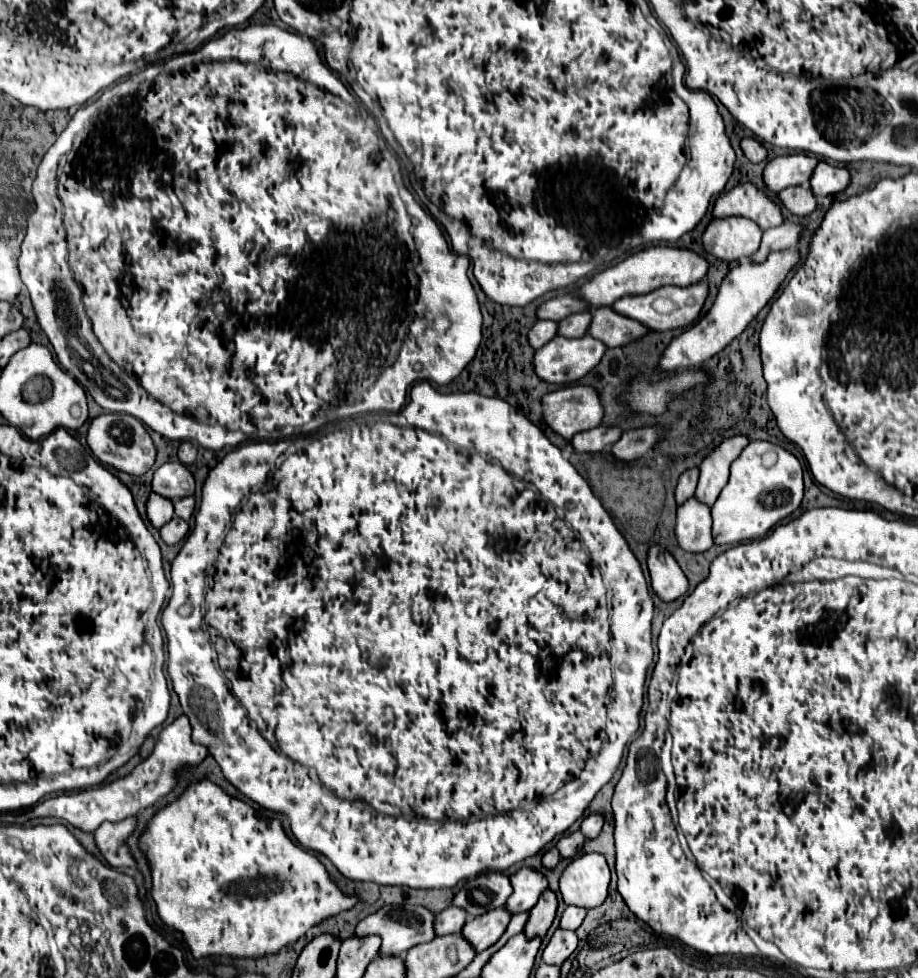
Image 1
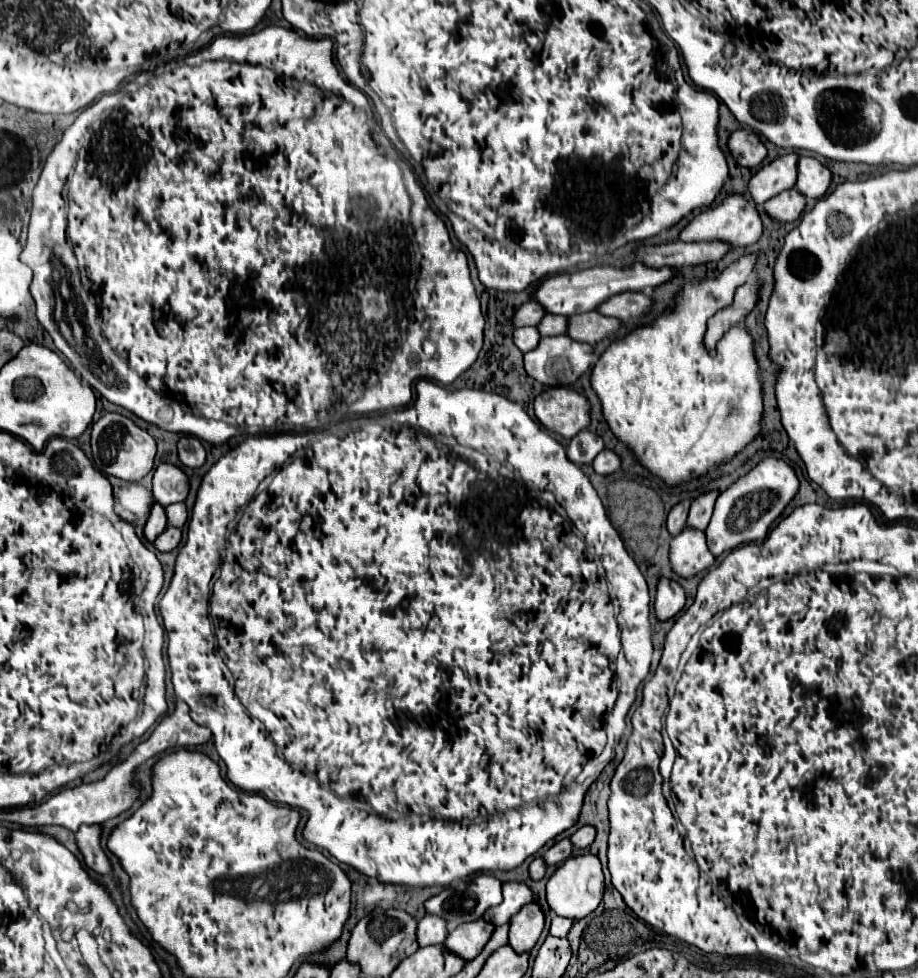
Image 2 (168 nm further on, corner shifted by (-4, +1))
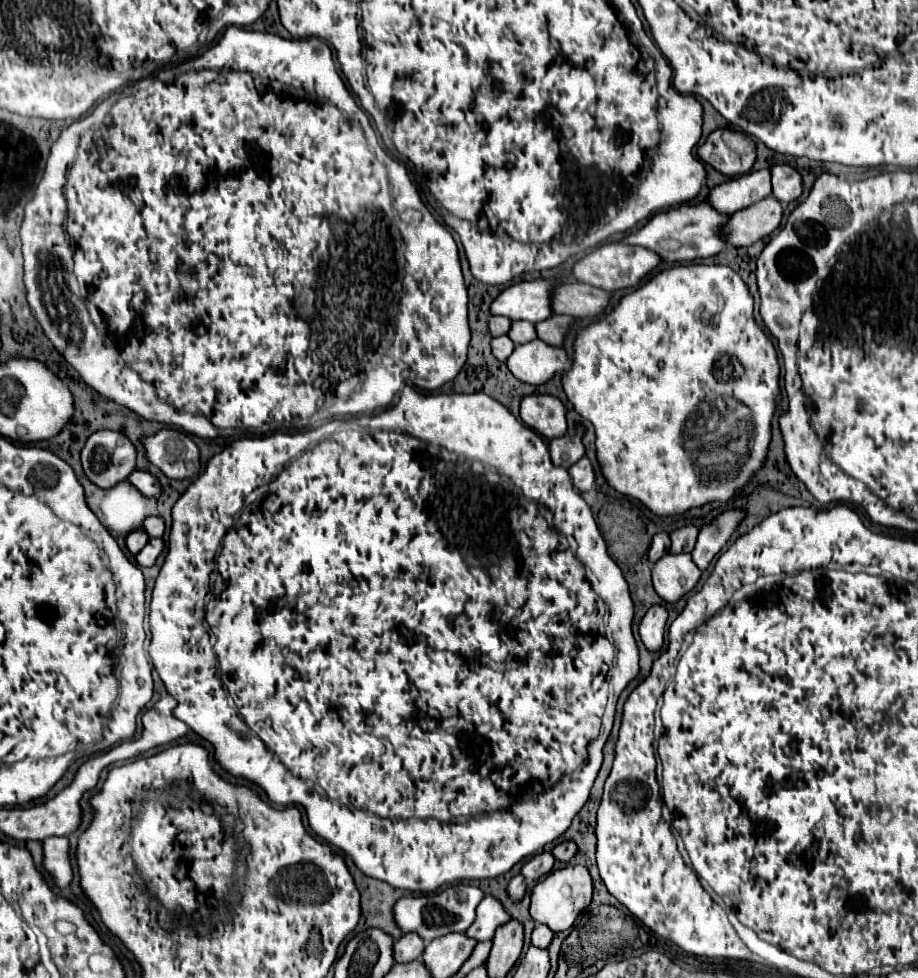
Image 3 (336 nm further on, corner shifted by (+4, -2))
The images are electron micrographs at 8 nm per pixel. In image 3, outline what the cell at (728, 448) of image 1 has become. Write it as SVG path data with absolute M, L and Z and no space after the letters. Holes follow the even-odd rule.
M685 525L681 529L675 529L671 533L671 549L669 549L669 553L693 551L695 541L697 541L697 533L699 533L697 525Z

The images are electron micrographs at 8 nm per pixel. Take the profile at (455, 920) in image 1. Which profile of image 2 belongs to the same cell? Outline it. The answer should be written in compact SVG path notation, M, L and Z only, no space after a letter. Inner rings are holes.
M427 914L425 918L419 920L415 934L417 934L419 946L443 944L443 940L445 940L445 936L447 936L447 924L445 924L445 920L439 920L437 916Z

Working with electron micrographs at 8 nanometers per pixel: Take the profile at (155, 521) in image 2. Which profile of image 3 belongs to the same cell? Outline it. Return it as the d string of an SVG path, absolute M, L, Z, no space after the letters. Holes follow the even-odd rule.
M143 529L133 531L133 533L127 535L127 549L129 549L133 555L137 555L137 553L145 547L147 541L149 541L149 535L147 535Z

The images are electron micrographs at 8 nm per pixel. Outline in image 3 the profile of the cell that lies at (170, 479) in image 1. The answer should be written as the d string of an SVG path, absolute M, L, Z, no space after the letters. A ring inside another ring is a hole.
M133 471L129 477L127 477L129 483L133 483L139 491L143 491L145 497L155 497L159 499L161 495L161 485L157 481L157 477L149 471Z

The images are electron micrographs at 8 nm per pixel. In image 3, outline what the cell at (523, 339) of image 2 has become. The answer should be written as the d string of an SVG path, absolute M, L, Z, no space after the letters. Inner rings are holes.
M501 335L501 337L495 337L491 341L491 347L493 347L493 355L499 359L499 361L505 361L513 349L515 349L515 343L511 343L511 339L507 335Z

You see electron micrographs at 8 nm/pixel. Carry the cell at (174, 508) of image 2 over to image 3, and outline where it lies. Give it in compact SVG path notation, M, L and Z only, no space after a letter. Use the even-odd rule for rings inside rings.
M153 515L153 517L147 517L145 523L143 523L145 531L151 535L151 537L163 537L165 533L165 519L159 517L159 515Z

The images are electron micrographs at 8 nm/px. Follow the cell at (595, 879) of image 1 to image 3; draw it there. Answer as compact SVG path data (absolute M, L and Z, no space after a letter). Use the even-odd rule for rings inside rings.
M567 865L563 869L551 871L535 885L531 893L531 917L537 923L551 927L553 931L567 931L575 923L575 919L589 907L591 893L593 893L593 885L587 867Z

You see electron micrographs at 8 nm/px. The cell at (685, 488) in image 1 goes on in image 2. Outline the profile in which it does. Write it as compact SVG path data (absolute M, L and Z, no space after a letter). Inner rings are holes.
M683 500L681 504L677 504L669 516L667 516L667 530L671 536L681 534L681 530L685 528L685 520L687 520L687 512L689 512L689 500Z

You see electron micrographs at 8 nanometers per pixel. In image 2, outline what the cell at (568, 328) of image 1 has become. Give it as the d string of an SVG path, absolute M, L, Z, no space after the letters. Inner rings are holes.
M545 314L543 320L539 322L537 330L541 336L559 336L559 334L565 334L567 332L567 318L565 316L549 316Z

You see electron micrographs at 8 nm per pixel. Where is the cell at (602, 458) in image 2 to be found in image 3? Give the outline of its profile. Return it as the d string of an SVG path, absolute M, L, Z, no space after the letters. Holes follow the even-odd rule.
M587 457L579 459L571 469L569 469L569 475L573 479L573 485L579 489L579 491L589 491L595 483L595 471L591 467L591 461Z

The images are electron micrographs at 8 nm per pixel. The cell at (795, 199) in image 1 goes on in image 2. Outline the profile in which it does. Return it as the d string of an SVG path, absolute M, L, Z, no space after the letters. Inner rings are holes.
M797 188L785 190L763 204L765 214L777 222L795 222L801 216L803 208L805 208L805 196L799 196Z

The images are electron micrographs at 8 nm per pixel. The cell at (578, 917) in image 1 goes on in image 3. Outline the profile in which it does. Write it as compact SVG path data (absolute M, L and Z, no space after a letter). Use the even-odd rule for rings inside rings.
M537 925L535 931L533 931L533 935L531 935L531 943L533 943L535 947L549 947L553 935L555 935L555 933L553 933L547 925Z

